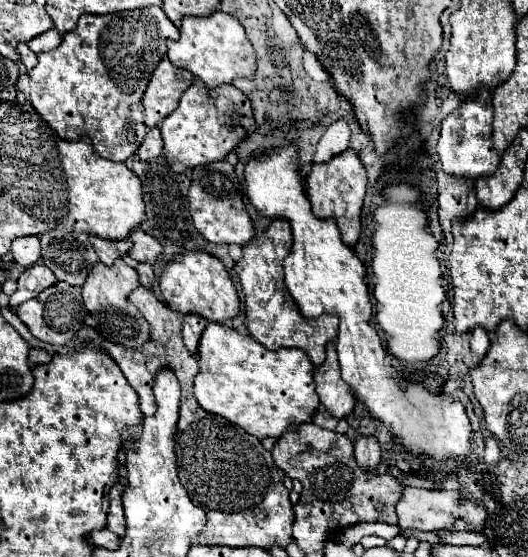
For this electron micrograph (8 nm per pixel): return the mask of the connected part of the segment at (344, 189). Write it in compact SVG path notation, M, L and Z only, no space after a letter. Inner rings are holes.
M348 149L328 163L314 163L306 179L306 195L310 199L312 213L318 219L334 219L342 233L342 241L348 247L354 247L360 237L360 209L366 195L366 171L356 151Z

